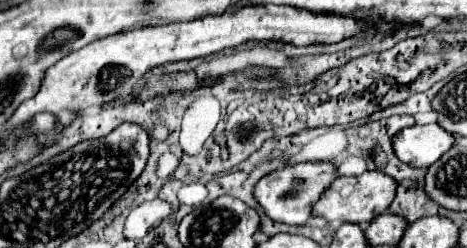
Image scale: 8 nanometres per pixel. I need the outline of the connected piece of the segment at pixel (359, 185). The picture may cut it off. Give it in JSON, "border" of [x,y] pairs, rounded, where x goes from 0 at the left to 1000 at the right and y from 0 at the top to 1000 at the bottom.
{"border":[[[779,694],[771,710],[732,710],[719,718],[707,758],[690,782],[690,798],[672,823],[672,863],[702,887],[702,895],[754,895],[754,903],[788,903],[805,871],[822,863],[844,806],[848,782],[848,726],[818,694]]]}

